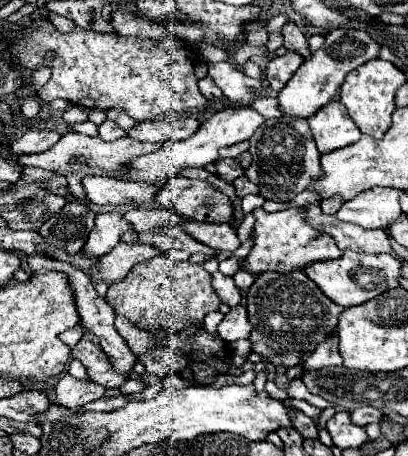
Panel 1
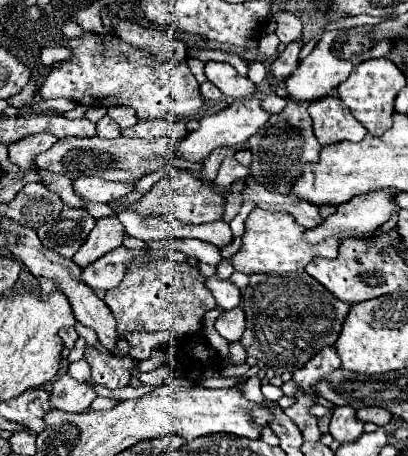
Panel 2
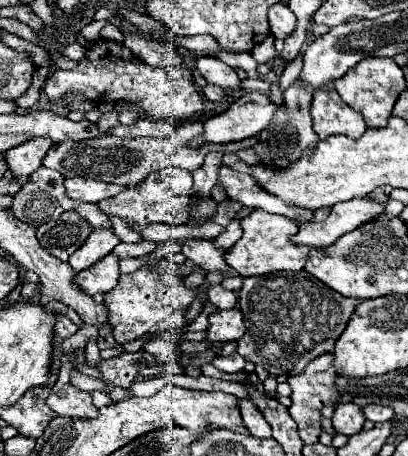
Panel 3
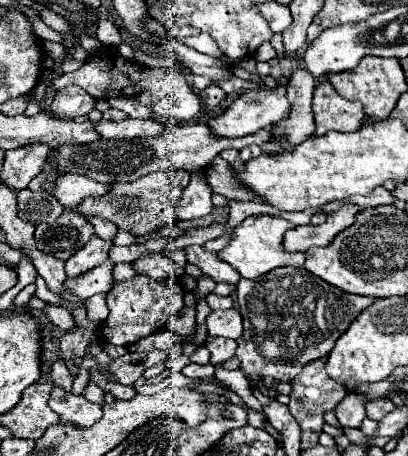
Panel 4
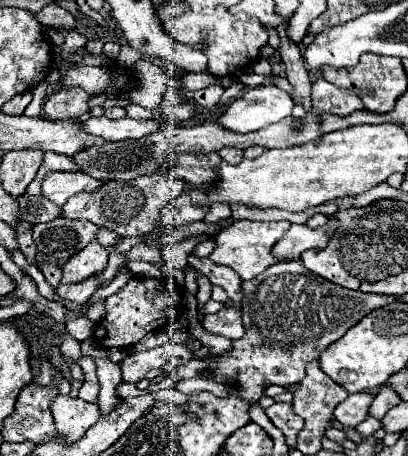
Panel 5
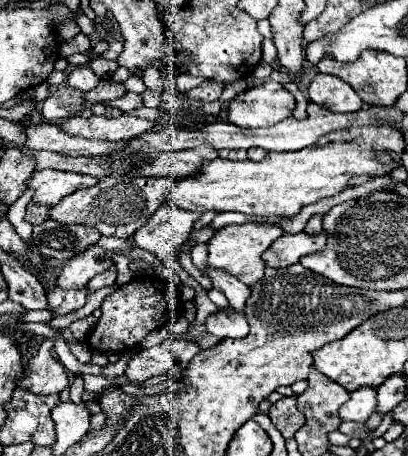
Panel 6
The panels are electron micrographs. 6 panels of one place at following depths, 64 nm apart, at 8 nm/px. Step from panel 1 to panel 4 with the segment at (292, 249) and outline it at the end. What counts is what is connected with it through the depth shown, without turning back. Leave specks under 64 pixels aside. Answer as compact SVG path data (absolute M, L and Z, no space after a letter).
M272 216L246 218L240 226L234 228L230 242L216 256L228 262L234 270L238 270L242 278L252 278L252 280L278 266L304 266L304 254L300 252L288 254L282 250L282 236L288 228L290 228L290 222L282 218L272 218Z

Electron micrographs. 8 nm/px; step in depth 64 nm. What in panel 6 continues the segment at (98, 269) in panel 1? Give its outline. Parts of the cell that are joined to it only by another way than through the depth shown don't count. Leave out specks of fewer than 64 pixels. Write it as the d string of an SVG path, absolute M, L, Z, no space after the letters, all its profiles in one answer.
M54 288L48 292L48 302L52 316L66 316L86 304L86 288L82 290Z

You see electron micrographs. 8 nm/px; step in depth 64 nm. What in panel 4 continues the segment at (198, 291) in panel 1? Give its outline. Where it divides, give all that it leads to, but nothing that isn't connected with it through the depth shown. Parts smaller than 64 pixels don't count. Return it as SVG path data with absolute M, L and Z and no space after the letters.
M138 274L126 282L116 284L106 294L106 304L110 314L100 324L100 338L112 346L132 346L136 340L152 332L158 332L164 327L173 330L180 316L180 310L184 308L184 290L176 276L152 280L144 274Z

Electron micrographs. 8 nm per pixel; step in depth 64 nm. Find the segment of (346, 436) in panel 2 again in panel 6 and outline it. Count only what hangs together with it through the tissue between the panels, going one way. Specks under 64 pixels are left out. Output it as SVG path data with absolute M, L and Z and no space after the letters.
M360 388L350 394L350 400L340 406L340 420L366 422L376 410L376 390Z

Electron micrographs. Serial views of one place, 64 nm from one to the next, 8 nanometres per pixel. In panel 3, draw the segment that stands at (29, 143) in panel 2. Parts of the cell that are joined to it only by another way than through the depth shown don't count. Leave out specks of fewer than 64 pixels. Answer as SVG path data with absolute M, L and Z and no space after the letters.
M38 138L38 140L30 140L26 144L20 144L16 148L10 148L4 154L8 170L14 174L16 182L20 186L24 186L30 180L30 174L42 166L42 160L44 160L46 152L50 150L50 146L52 146L52 140Z

